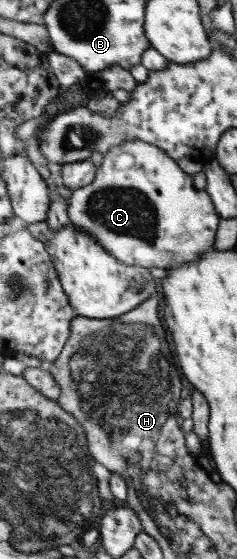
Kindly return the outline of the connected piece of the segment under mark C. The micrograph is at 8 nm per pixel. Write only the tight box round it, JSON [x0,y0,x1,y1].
[69,139,220,270]

